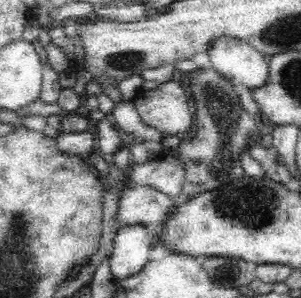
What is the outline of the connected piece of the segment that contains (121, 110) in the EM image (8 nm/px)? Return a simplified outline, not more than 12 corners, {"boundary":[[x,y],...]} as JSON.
{"boundary":[[131,101],[116,103],[109,117],[137,142],[165,135],[142,123]]}

